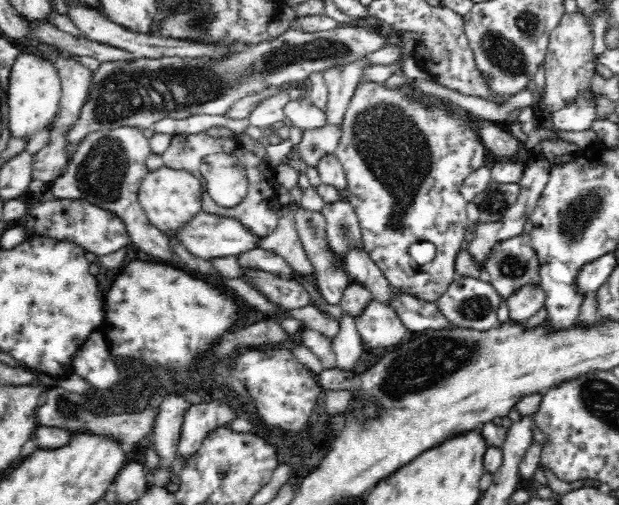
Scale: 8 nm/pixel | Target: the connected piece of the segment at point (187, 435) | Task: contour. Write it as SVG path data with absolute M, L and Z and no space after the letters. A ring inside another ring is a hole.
M220 398L200 404L190 403L183 419L178 452L183 462L196 456L206 434L237 418L234 410Z

